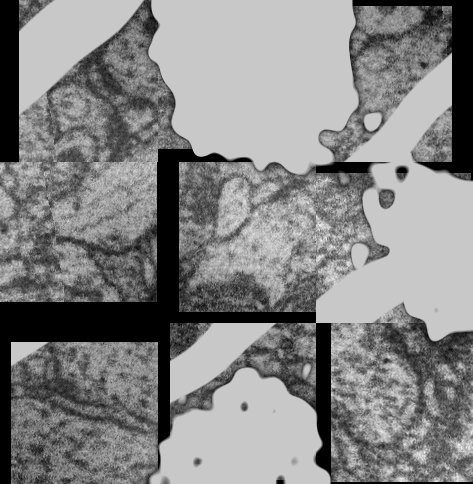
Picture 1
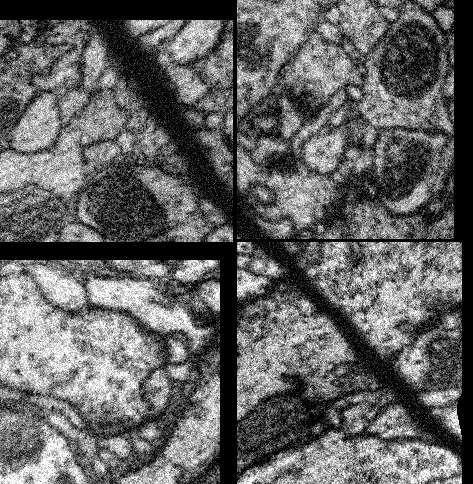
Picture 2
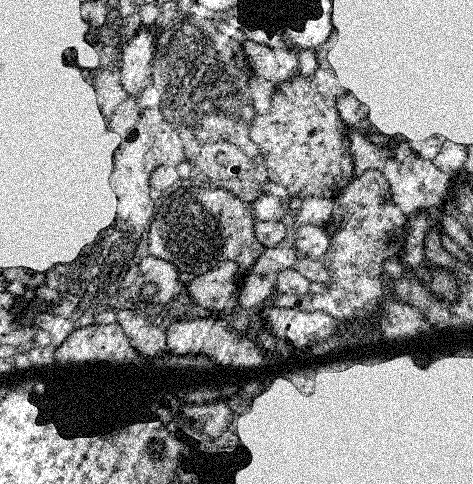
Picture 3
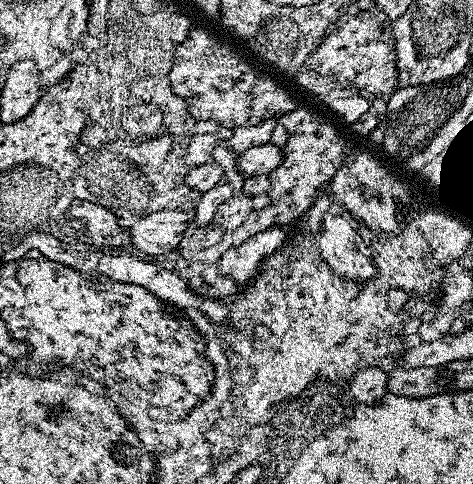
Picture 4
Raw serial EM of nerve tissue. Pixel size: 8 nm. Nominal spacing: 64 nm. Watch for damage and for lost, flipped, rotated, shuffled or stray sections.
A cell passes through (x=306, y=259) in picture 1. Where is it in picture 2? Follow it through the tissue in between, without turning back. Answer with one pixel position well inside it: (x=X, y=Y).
(x=99, y=153)

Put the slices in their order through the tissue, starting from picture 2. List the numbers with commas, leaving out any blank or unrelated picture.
2, 3, 4, 1

